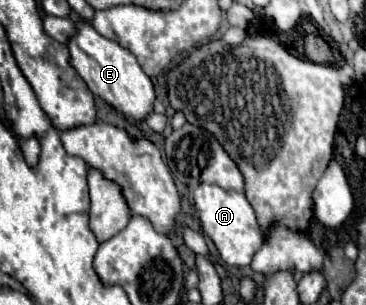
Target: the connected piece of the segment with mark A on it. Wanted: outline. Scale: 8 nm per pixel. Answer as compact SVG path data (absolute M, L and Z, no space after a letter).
M200 184L194 190L194 206L206 236L212 238L224 264L228 266L250 266L254 254L264 244L262 232L256 222L254 208L250 206L244 192L224 190L218 184Z

